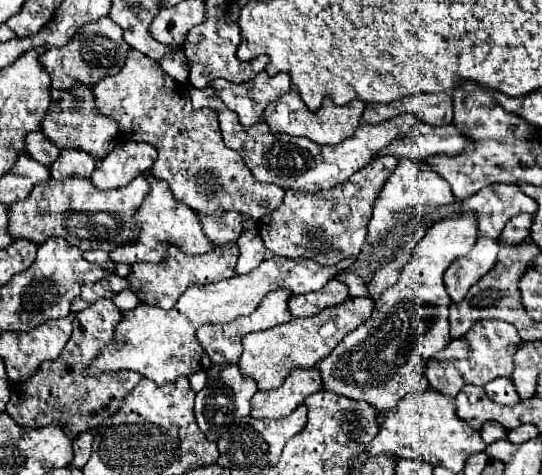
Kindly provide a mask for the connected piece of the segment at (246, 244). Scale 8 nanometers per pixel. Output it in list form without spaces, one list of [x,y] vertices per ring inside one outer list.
[[[253,230],[253,232],[241,234],[241,258],[237,260],[235,274],[251,272],[265,258],[267,258],[267,248],[263,246],[263,240],[259,238],[259,232]]]

